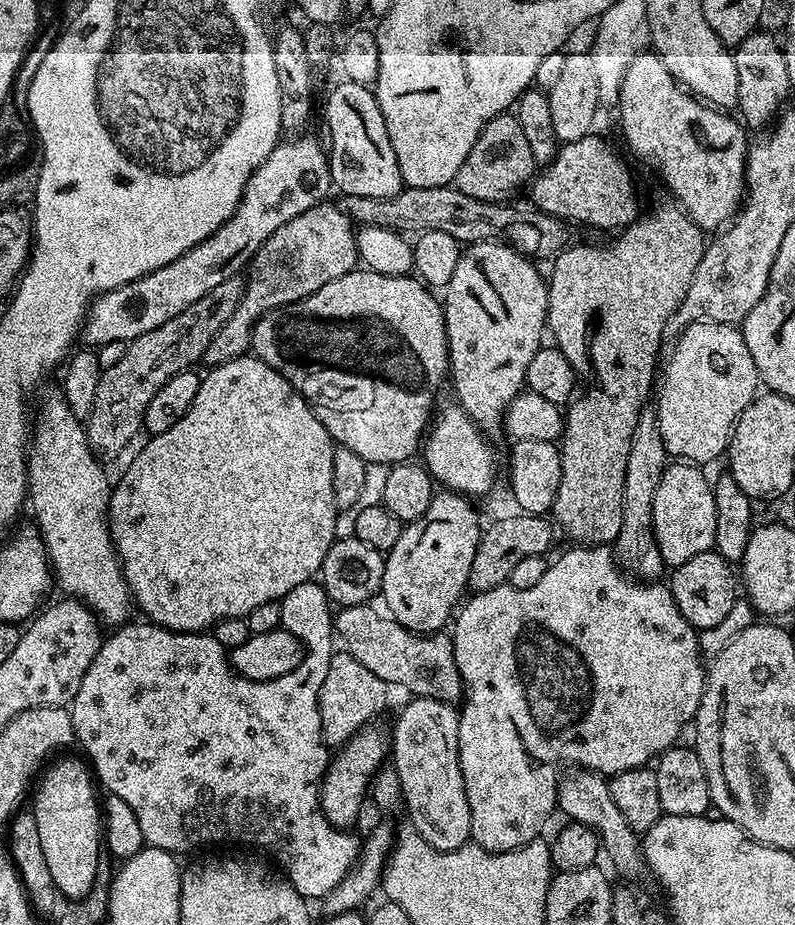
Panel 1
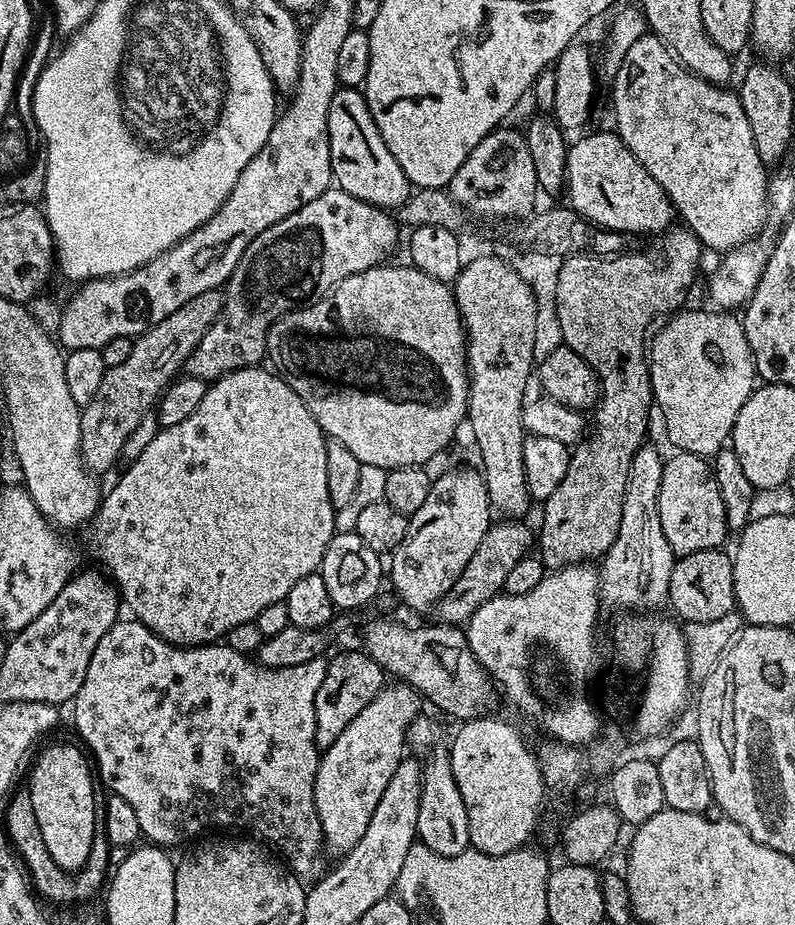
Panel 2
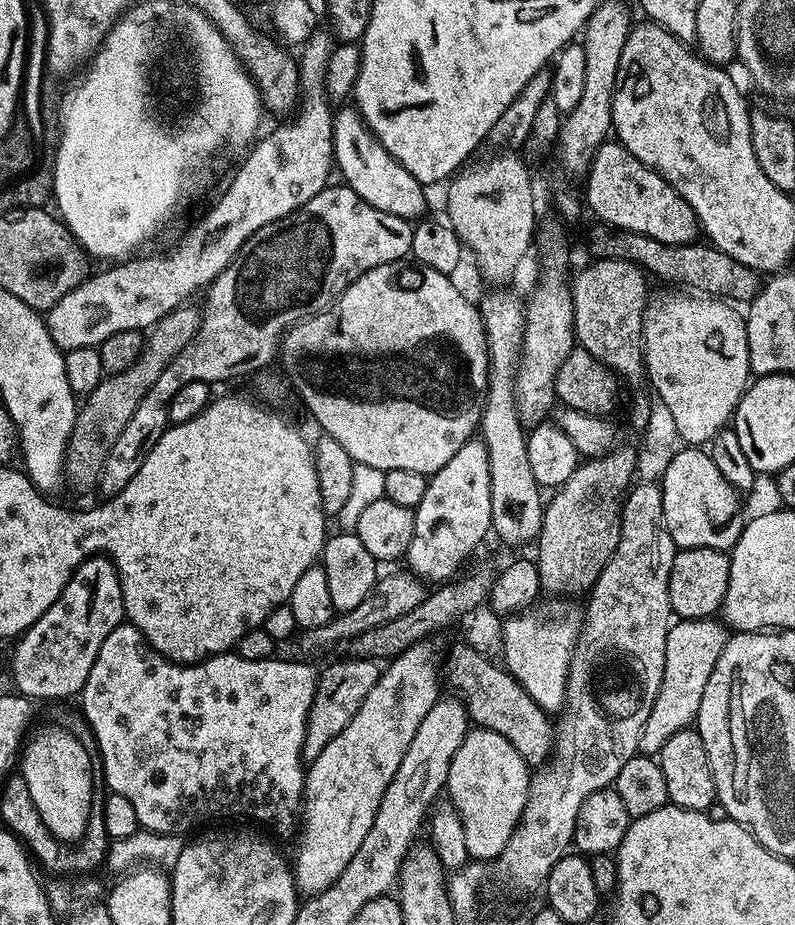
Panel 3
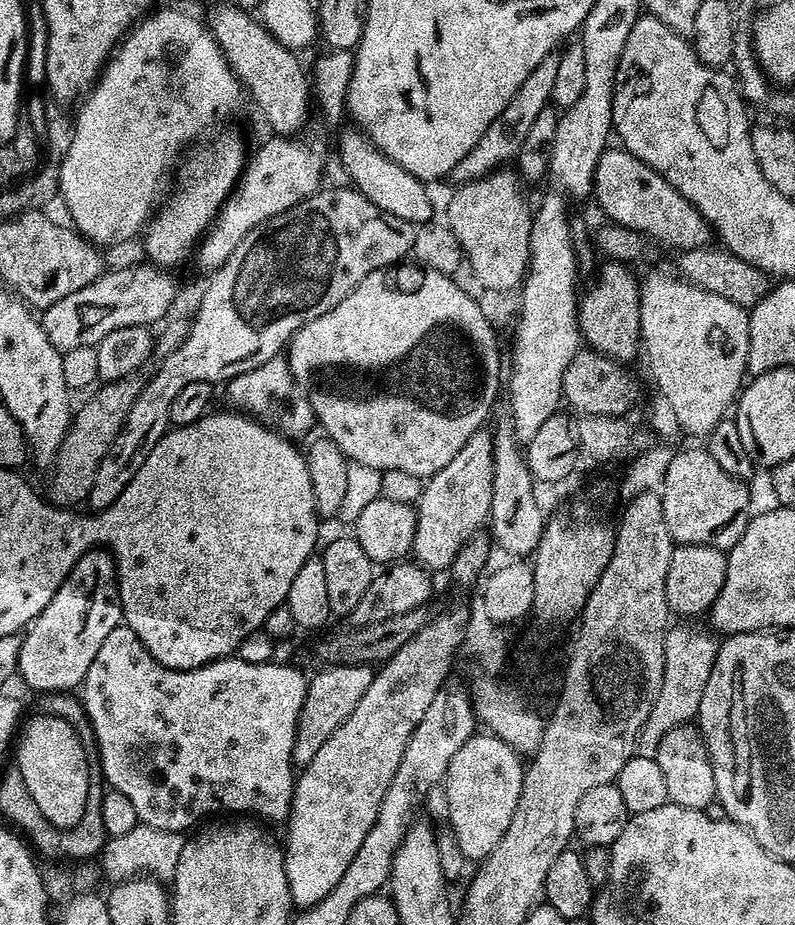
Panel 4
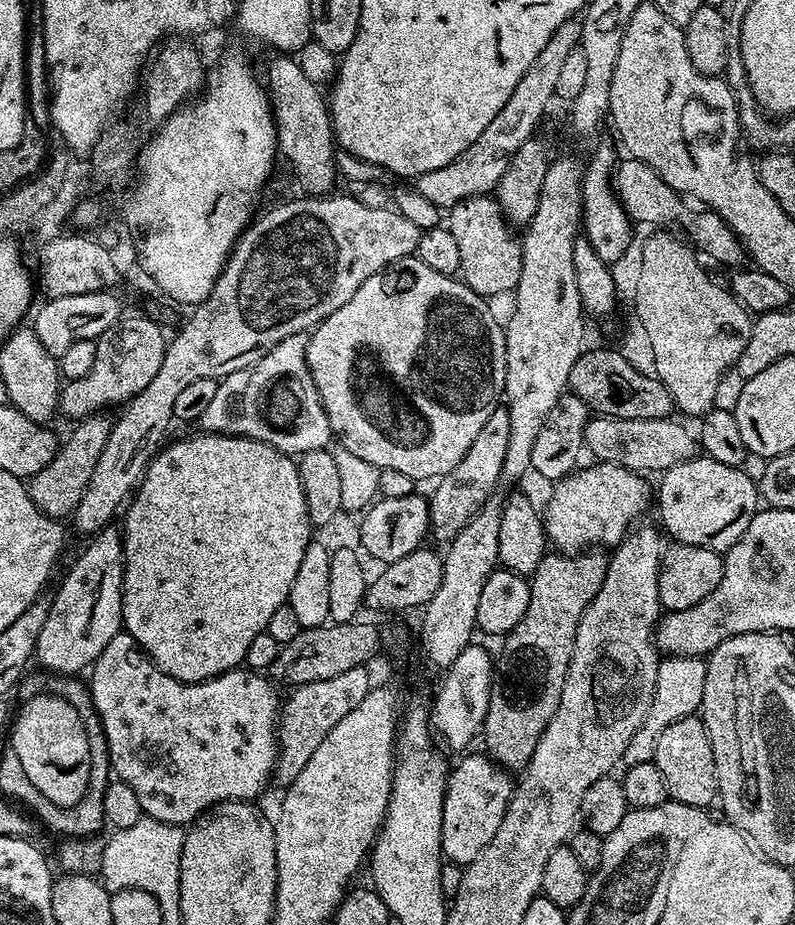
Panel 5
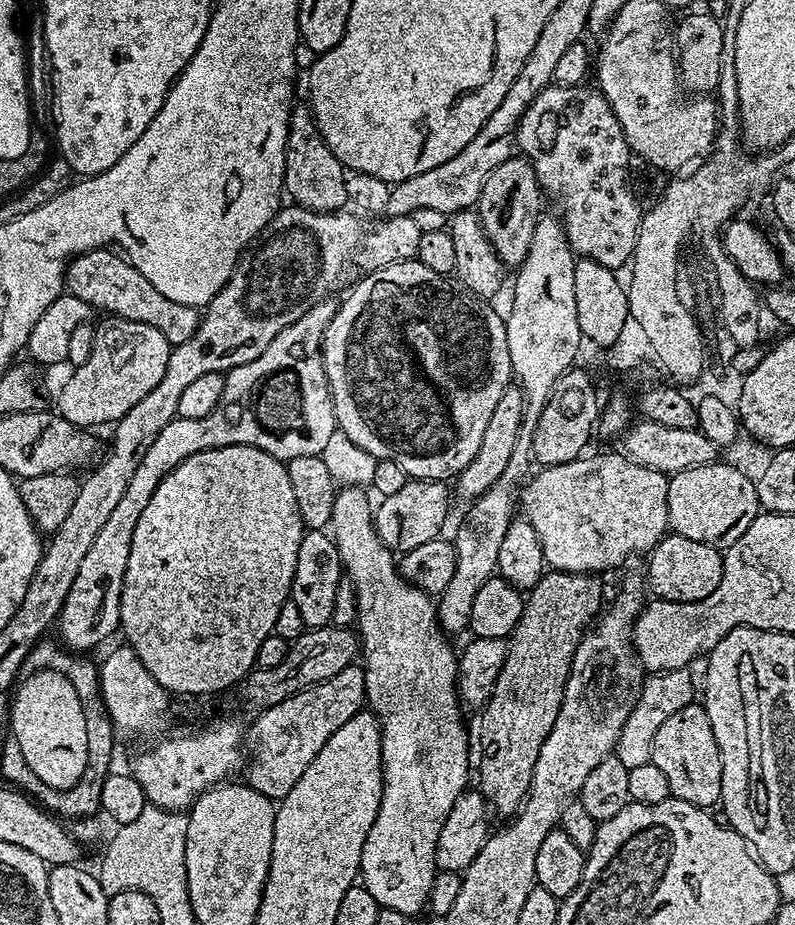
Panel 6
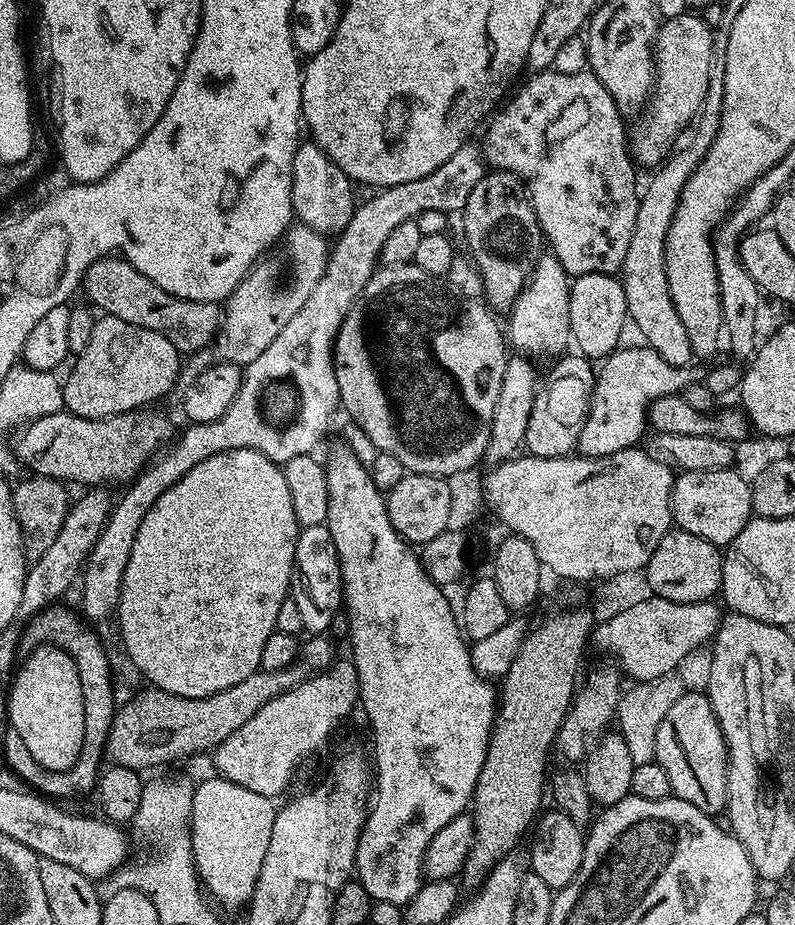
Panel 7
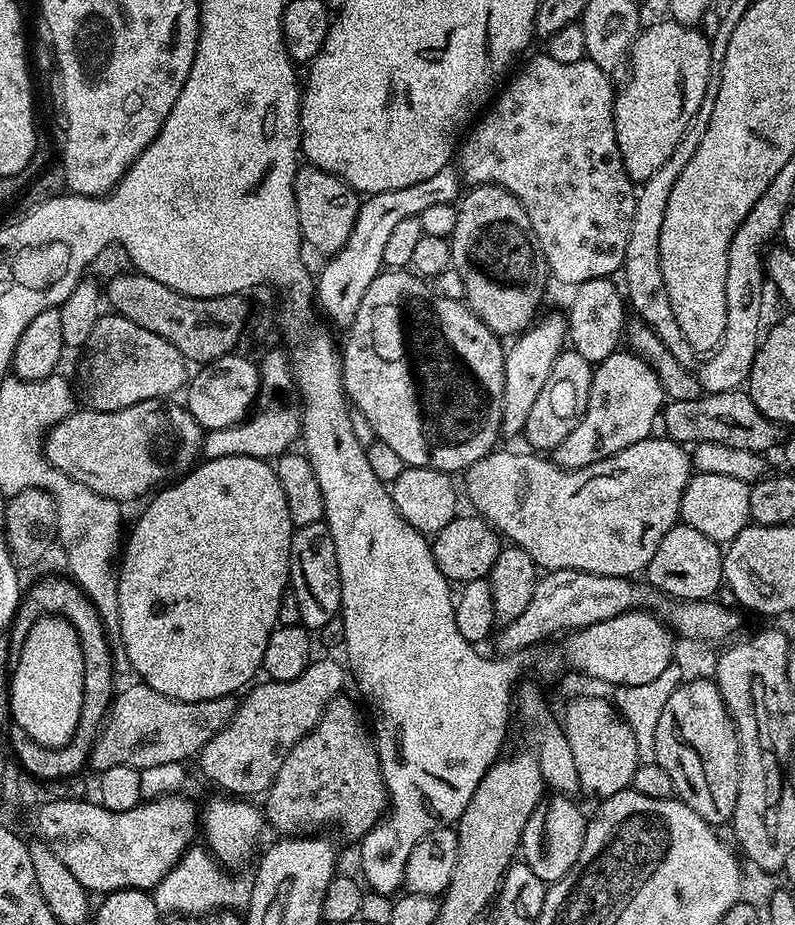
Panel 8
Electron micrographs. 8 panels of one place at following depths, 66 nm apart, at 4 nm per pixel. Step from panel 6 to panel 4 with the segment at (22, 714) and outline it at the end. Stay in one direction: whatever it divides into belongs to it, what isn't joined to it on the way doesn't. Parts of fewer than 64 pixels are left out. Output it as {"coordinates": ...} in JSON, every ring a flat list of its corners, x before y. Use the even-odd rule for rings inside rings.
{"coordinates":[[59,714,47,715,36,716,23,725,14,748,14,766,25,779,41,817,67,830,80,821,88,805,88,750,70,720]]}

